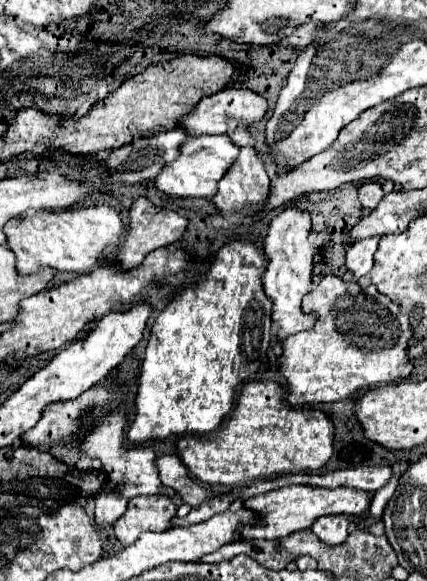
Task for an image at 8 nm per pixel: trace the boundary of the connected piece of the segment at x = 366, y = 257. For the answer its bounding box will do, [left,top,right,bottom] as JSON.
[345,238,379,278]

